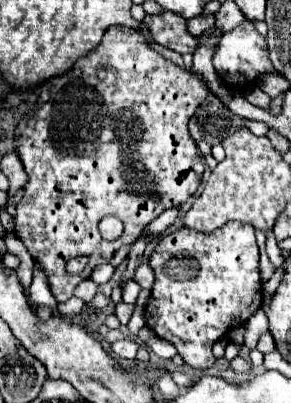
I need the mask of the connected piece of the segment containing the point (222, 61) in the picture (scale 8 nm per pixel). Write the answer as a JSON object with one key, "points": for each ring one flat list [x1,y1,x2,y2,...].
{"points":[[244,21,236,29,232,29,230,33,224,33,220,37,220,43,214,53,214,67,216,67,216,73,222,79,222,83,230,91,236,91,236,93,240,93,240,91,246,93,248,89,252,89,252,85,256,85,256,79,260,75,264,75,266,71,272,71,266,39,255,29,254,23]]}

